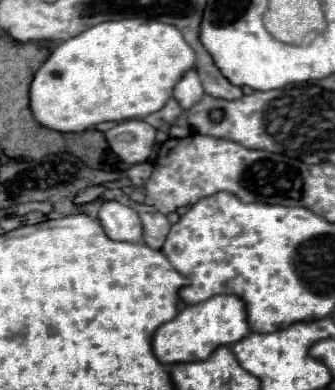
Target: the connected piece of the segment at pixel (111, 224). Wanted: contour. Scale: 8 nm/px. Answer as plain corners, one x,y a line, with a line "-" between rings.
105,201
99,209
99,221
113,241
141,241
143,227
139,223
139,215
127,205
117,201

